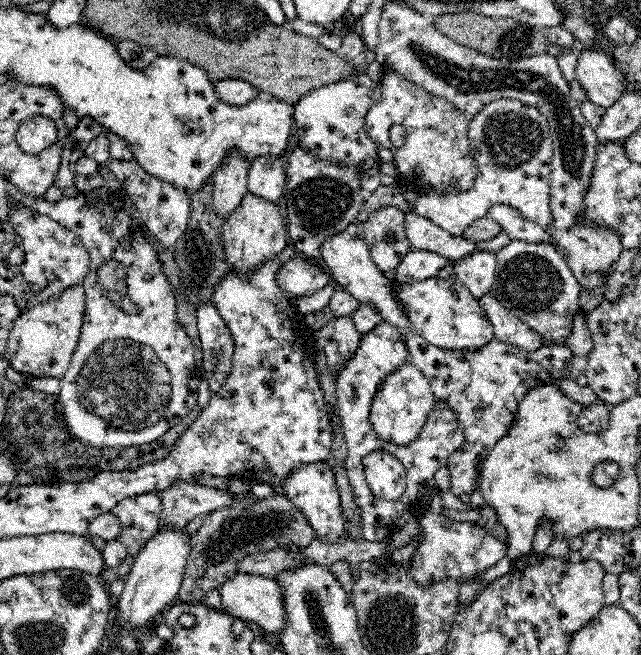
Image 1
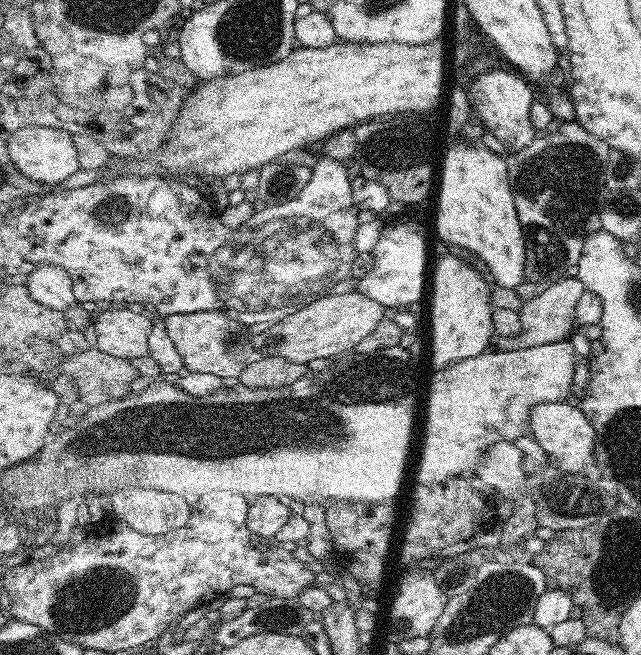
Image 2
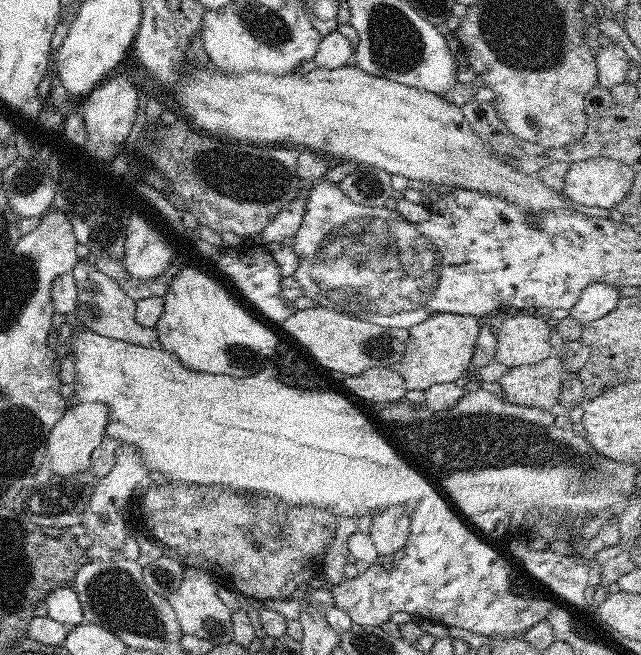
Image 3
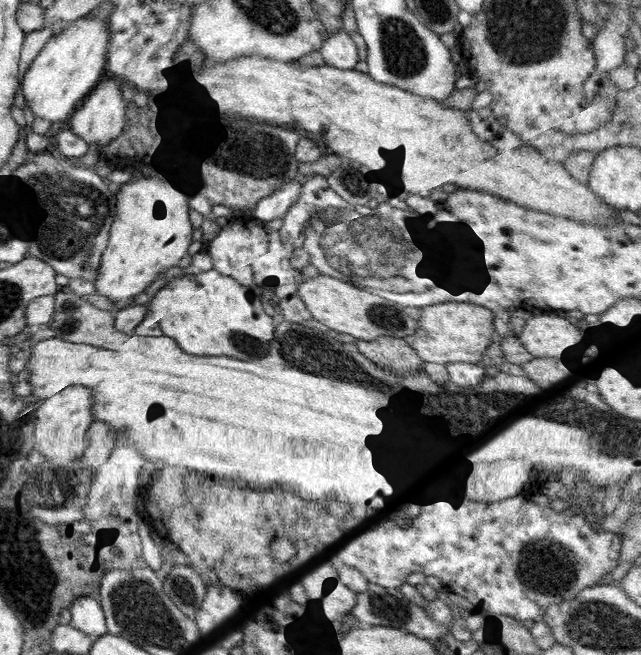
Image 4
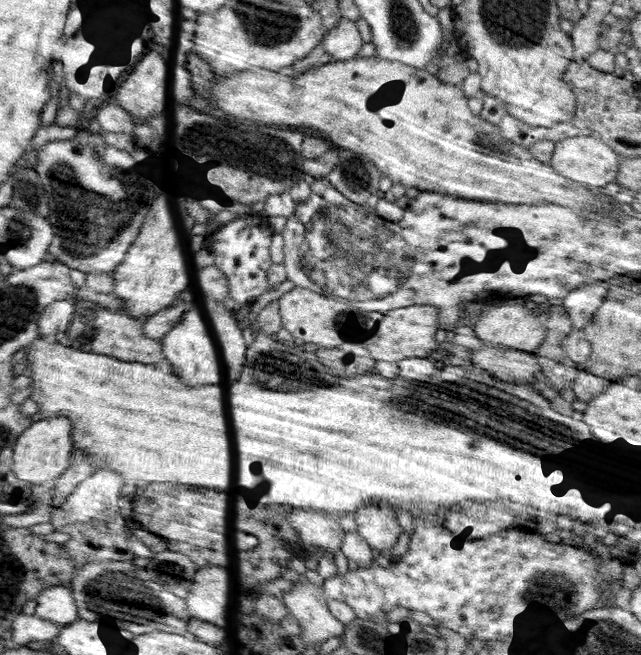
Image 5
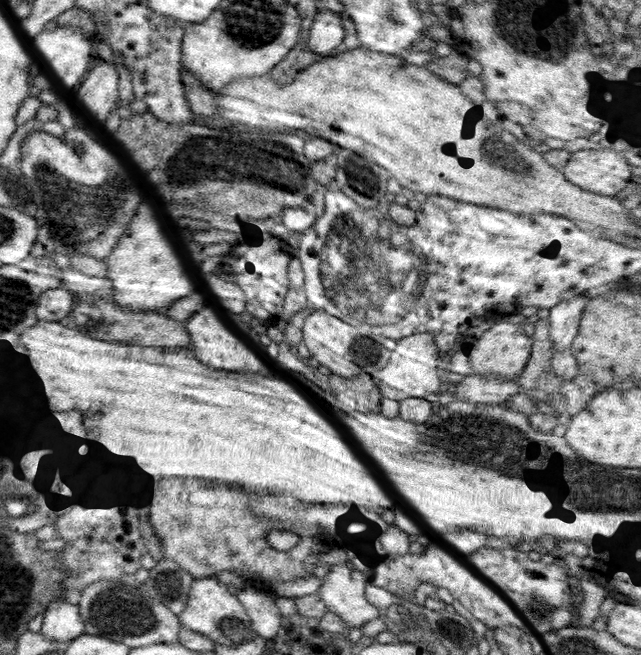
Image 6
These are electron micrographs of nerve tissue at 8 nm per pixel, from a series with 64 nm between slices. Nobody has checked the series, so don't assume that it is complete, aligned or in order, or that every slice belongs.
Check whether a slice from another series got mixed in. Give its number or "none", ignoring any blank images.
1

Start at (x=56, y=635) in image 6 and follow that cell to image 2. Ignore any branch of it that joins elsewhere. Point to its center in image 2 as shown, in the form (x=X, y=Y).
(x=552, y=609)

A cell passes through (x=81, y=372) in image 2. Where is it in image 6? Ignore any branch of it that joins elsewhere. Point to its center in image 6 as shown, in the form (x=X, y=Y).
(x=476, y=388)

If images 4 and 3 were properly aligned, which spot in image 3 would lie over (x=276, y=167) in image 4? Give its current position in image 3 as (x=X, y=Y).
(x=279, y=190)

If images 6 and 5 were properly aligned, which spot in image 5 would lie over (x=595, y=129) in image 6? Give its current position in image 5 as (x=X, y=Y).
(x=571, y=114)

